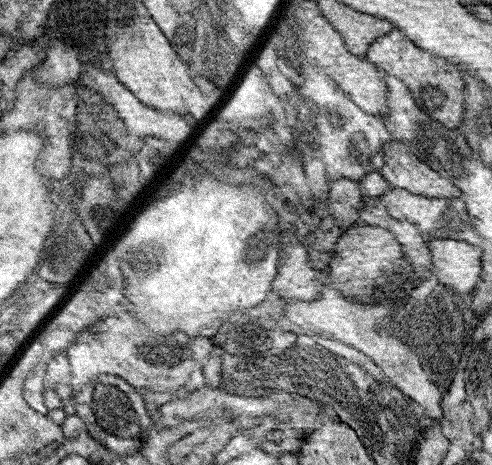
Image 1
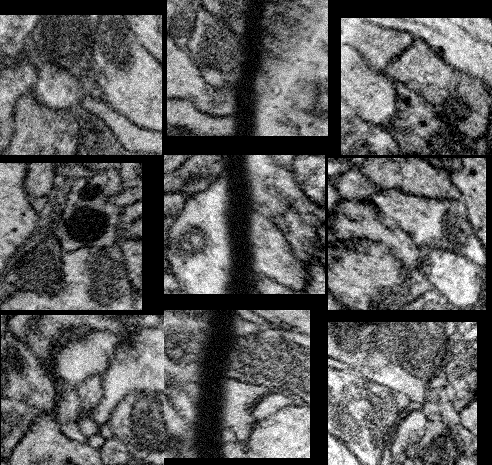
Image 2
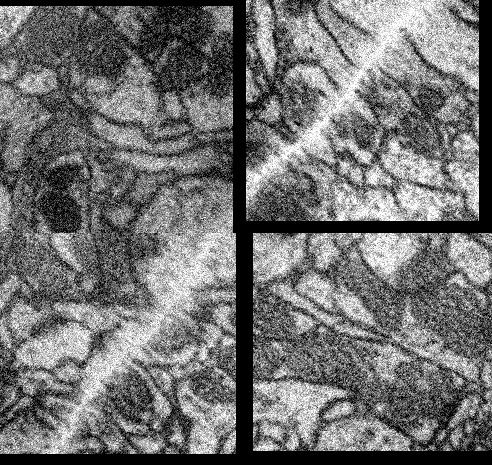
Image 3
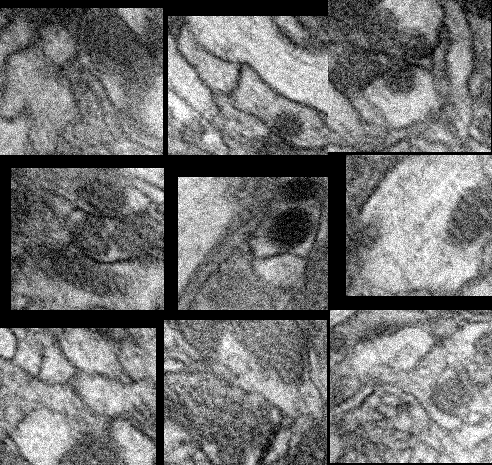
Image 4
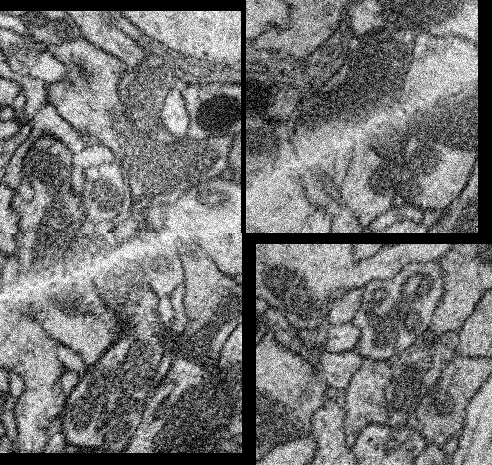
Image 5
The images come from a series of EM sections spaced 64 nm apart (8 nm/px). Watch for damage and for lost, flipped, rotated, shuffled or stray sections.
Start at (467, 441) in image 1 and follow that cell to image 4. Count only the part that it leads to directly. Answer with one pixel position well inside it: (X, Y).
(311, 403)

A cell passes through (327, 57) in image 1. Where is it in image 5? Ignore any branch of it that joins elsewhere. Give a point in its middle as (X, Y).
(471, 267)

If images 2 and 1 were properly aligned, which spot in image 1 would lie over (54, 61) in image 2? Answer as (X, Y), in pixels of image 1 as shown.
(68, 37)

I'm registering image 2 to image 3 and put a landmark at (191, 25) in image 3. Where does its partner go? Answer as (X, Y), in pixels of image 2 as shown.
(227, 9)

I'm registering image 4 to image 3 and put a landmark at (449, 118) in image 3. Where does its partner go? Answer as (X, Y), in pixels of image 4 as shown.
(311, 144)

